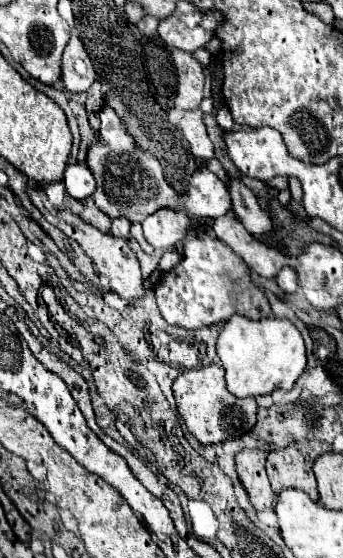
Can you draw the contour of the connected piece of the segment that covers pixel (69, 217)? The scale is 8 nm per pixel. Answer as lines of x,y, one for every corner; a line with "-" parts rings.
26,188
26,194
30,198
30,202
42,212
42,216
54,224
56,228
60,228
68,238
76,240
82,250
92,258
94,262
94,268
96,272
102,276
102,280
110,286
110,290
114,290
116,294
120,294
122,298
126,298
128,302
136,302
142,294
142,272
140,272
140,266
138,266
138,258
134,256
134,252
128,248
128,242
124,238
116,238
116,236
110,236
110,234
102,234
100,230
96,230
94,226
90,226
88,222
84,222
80,216
76,216
74,212
70,210
58,210
54,208
50,202
48,202
48,196
44,190
40,188

